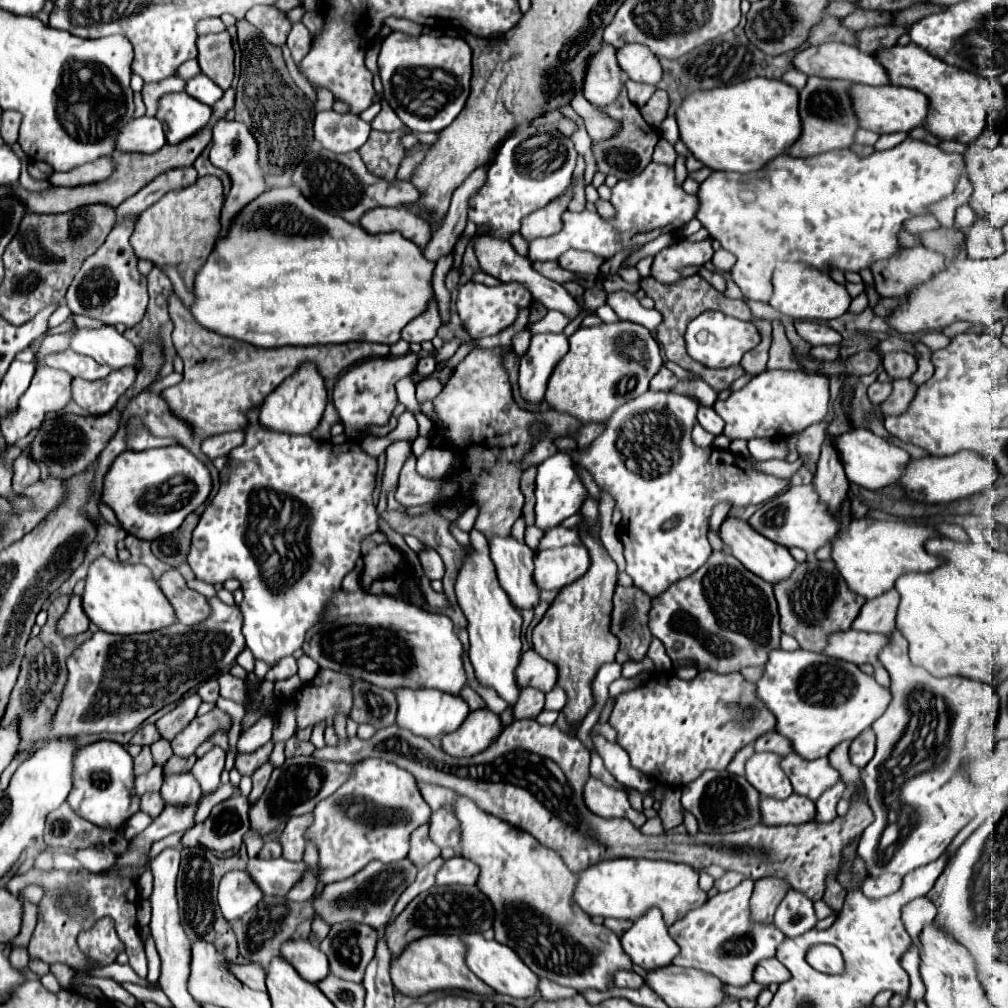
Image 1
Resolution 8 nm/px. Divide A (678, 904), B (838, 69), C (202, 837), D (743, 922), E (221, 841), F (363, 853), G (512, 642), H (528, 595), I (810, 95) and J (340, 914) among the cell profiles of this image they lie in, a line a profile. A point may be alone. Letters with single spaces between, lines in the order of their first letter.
A
B
C E
D
F
G
H
I
J

